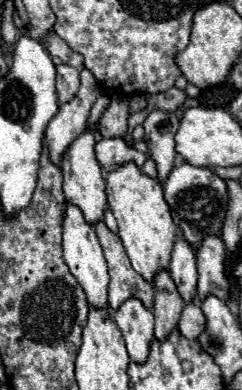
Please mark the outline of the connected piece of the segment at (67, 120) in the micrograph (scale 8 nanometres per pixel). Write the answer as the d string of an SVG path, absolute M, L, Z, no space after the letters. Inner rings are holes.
M88 69L80 71L80 89L76 97L62 103L56 117L48 123L44 143L48 147L48 157L54 165L60 165L64 151L70 143L88 131L90 109L98 99L98 83Z

